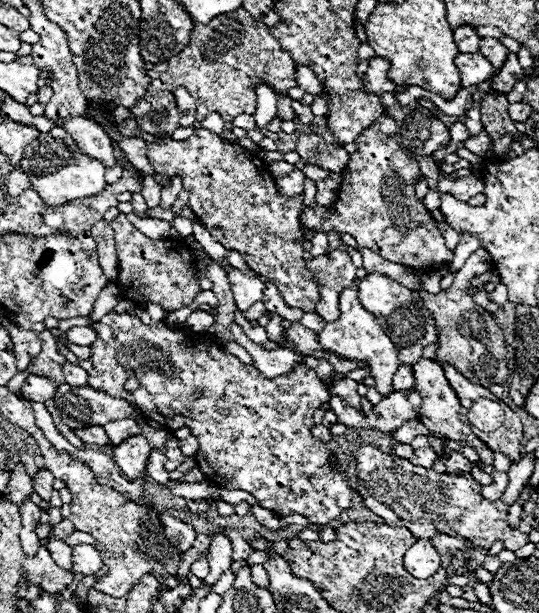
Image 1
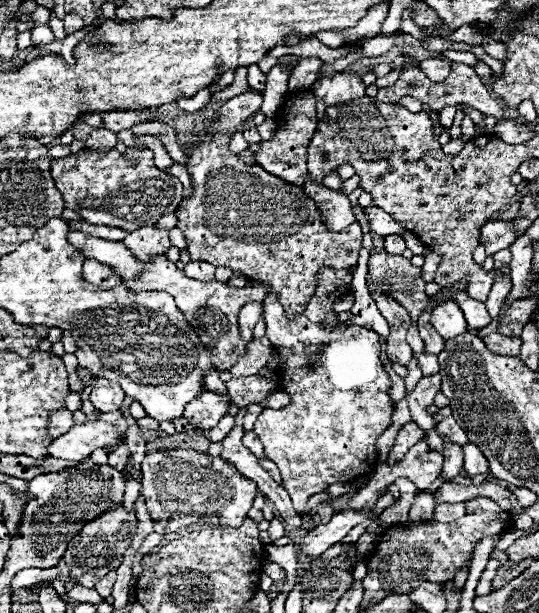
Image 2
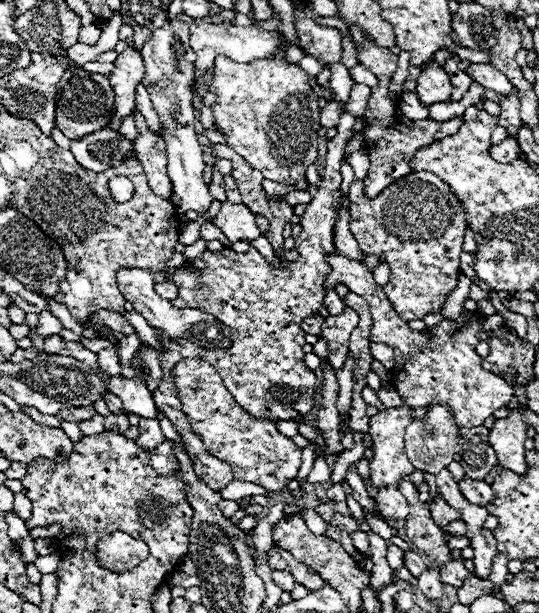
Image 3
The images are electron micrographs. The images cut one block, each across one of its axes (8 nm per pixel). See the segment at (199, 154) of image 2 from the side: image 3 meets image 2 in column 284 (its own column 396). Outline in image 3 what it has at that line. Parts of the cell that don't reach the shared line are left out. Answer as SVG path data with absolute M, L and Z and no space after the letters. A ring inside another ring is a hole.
M412 172L410 176L396 180L390 188L386 188L386 192L382 192L382 196L374 198L374 200L364 198L364 182L362 180L356 180L350 186L348 196L352 202L350 232L354 234L360 250L364 254L384 256L386 262L390 264L392 282L388 282L384 286L384 292L390 298L398 316L402 320L410 322L410 320L422 320L426 314L432 314L432 312L442 314L448 294L458 286L460 252L462 252L464 232L468 228L466 212L464 212L460 200L456 198L454 190L430 172Z

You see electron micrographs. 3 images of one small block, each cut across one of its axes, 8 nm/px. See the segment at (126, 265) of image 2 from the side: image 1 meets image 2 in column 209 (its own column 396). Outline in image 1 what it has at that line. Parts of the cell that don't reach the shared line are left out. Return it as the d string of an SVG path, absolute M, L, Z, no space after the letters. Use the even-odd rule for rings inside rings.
M368 274L358 282L358 298L364 308L376 314L380 326L390 336L394 346L398 348L398 360L400 364L416 364L422 358L422 350L428 344L438 342L436 324L432 318L432 312L428 314L422 302L416 302L412 298L412 290L404 288L396 280L382 276L382 274Z

